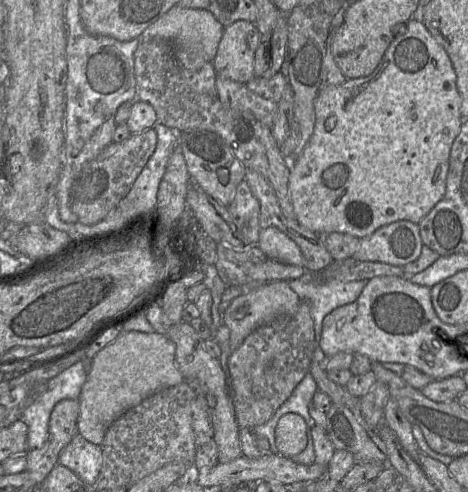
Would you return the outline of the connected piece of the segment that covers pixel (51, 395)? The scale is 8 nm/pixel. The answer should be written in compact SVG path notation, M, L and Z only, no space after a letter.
M80 360L38 387L20 418L28 426L28 451L44 445L54 406L63 399L79 399L87 376Z

